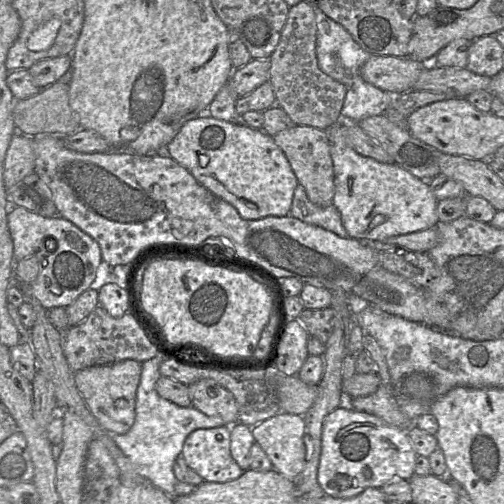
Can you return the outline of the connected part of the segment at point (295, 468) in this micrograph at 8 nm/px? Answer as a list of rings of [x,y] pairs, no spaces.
[[[280,411],[251,428],[255,443],[267,454],[273,469],[295,481],[306,463],[304,417]]]

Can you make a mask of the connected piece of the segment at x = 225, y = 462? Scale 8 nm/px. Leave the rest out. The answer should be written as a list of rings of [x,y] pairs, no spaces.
[[[230,427],[197,429],[184,442],[181,455],[187,466],[206,482],[232,481],[244,472],[231,456]]]

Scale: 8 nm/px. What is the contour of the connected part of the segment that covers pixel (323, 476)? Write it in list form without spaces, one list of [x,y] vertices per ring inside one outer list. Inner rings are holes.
[[[342,404],[325,417],[321,443],[317,480],[324,493],[333,498],[353,498],[367,488],[381,488],[395,479],[409,480],[414,475],[417,454],[407,429],[390,426],[382,419],[363,411],[356,411],[347,404]],[[365,469],[371,469],[370,478],[364,475]]]

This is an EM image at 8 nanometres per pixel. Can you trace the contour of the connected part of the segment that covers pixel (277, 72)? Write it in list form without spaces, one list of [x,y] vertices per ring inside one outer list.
[[[300,1],[289,7],[279,43],[269,57],[271,63],[269,81],[274,90],[276,105],[280,106],[296,125],[328,130],[343,121],[341,110],[346,88],[319,68],[316,42],[315,5]]]

